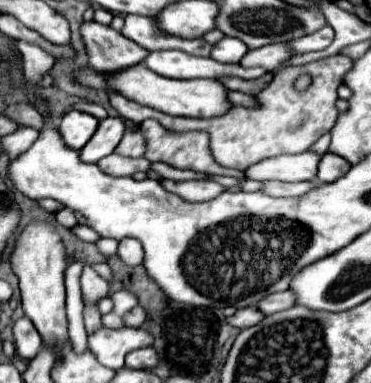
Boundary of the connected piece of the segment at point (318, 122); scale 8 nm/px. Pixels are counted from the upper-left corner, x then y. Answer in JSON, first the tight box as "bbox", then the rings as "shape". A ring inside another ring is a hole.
{"bbox":[108,54,352,170],"shape":[[[336,54],[330,58],[322,58],[304,66],[286,66],[278,74],[274,74],[274,80],[266,90],[262,90],[262,96],[256,96],[256,100],[262,104],[256,110],[248,110],[242,106],[234,106],[230,114],[222,118],[180,118],[180,116],[170,116],[164,112],[158,112],[154,108],[142,106],[122,94],[114,94],[112,90],[108,92],[112,108],[118,110],[118,114],[126,120],[132,120],[134,124],[144,122],[146,118],[158,120],[164,128],[172,132],[190,132],[190,130],[204,130],[210,134],[210,150],[212,156],[226,168],[236,168],[236,170],[246,170],[252,164],[264,160],[264,158],[274,158],[280,154],[300,154],[306,152],[322,134],[330,132],[336,118],[336,88],[342,84],[342,76],[352,68],[352,60],[348,56]],[[310,72],[312,76],[312,86],[304,92],[294,90],[294,80],[298,74]]]}

